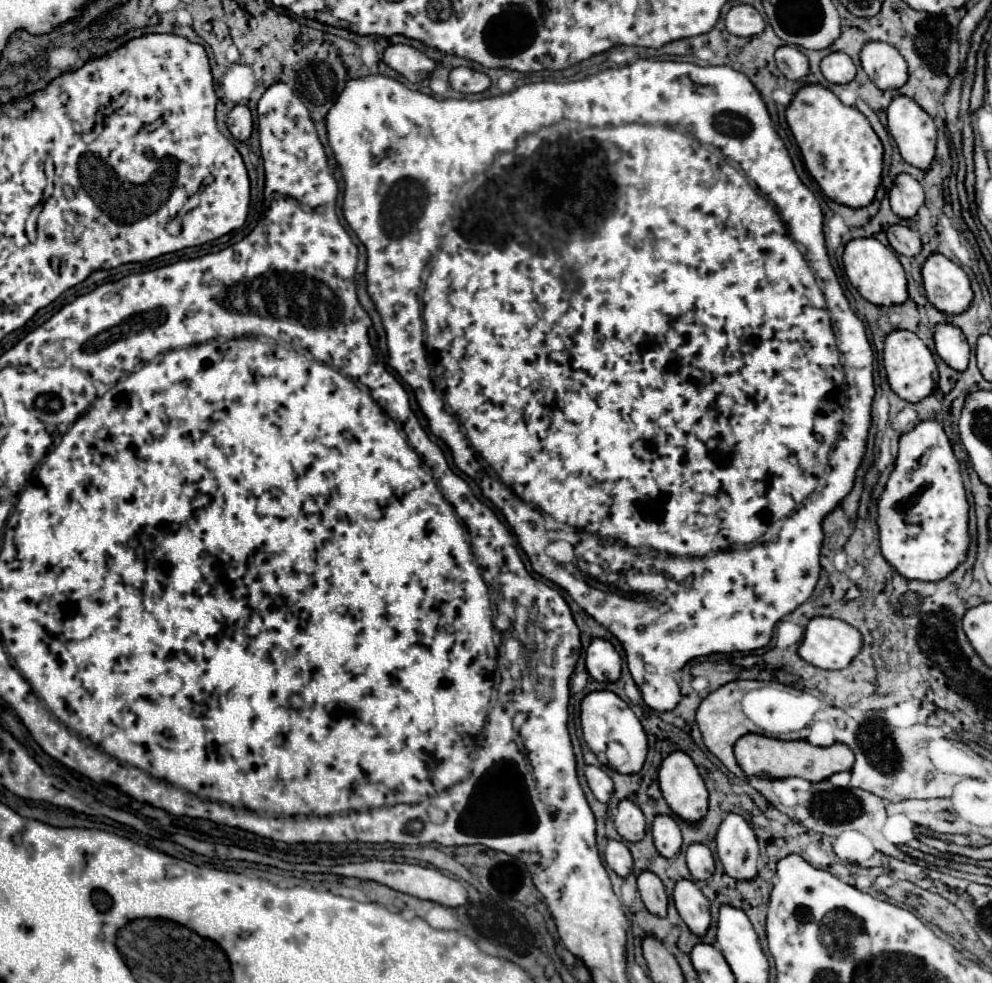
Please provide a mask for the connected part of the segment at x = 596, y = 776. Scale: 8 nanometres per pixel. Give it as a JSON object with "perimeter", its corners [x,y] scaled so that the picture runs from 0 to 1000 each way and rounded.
{"perimeter":[[[591,779],[589,787],[591,787],[593,800],[599,806],[599,810],[605,816],[613,816],[615,808],[617,808],[617,791],[607,781],[603,781],[603,779]]]}

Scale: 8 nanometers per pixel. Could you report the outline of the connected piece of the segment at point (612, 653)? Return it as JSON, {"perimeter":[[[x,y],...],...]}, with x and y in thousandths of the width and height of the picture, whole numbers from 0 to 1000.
{"perimeter":[[[599,649],[591,659],[591,680],[603,694],[621,694],[625,690],[627,671],[613,651]]]}

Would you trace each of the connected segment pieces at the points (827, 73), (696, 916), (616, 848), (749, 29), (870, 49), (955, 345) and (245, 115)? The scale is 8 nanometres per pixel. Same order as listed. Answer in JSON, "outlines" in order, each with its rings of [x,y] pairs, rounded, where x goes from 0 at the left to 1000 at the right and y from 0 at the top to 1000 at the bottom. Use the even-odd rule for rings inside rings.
{"outlines":[[[[839,53],[833,59],[829,59],[827,71],[831,79],[841,85],[853,85],[863,77],[863,67],[851,53]]],[[[683,895],[679,903],[679,918],[692,942],[700,950],[710,952],[718,934],[716,934],[716,916],[708,909],[708,905],[698,895]]],[[[613,855],[609,865],[609,875],[623,891],[633,891],[637,885],[637,869],[625,855]]],[[[754,4],[738,6],[732,14],[732,31],[740,37],[762,37],[770,31],[770,18],[762,12],[762,8]]],[[[875,41],[869,47],[867,61],[869,61],[871,73],[889,92],[907,90],[915,81],[913,61],[899,45]]],[[[944,330],[942,332],[942,350],[946,362],[964,376],[972,376],[976,372],[978,352],[970,340],[970,336],[962,330]]],[[[246,106],[236,108],[230,116],[228,126],[238,142],[248,144],[252,140],[252,134],[254,134],[254,116],[252,116],[250,108],[246,108]]]]}

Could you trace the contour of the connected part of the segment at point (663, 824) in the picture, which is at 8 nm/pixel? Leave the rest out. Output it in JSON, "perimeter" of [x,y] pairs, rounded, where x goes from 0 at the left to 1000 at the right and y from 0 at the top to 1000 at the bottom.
{"perimeter":[[[665,828],[665,830],[659,832],[657,850],[659,850],[661,865],[671,873],[677,873],[688,861],[685,842],[683,842],[681,834],[677,830],[673,830],[673,828]]]}

